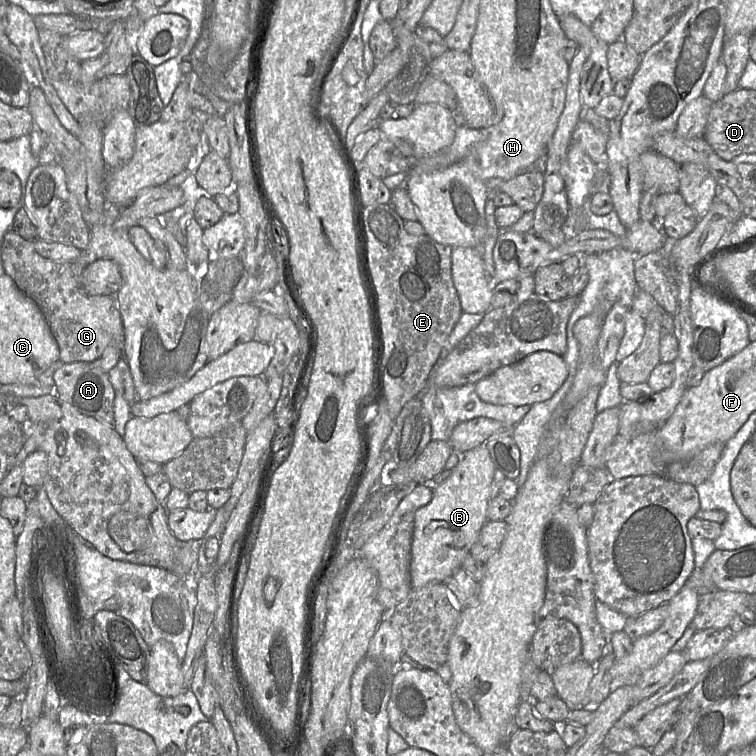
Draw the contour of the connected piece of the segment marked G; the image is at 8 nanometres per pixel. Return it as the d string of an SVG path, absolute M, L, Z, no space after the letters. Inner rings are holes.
M12 229L8 230L2 239L1 243L1 260L3 264L3 268L5 274L10 276L15 282L16 286L21 290L26 296L28 296L31 300L33 300L36 305L40 308L43 313L48 326L50 328L51 333L53 334L59 348L60 360L65 364L73 363L73 362L93 362L98 359L104 352L104 350L110 346L115 345L118 346L122 351L123 358L123 343L124 343L124 325L122 321L121 313L118 309L115 296L113 295L89 295L87 294L82 286L81 286L81 276L84 269L88 266L85 265L84 261L74 260L72 262L58 263L47 258L40 256L34 249L33 241L28 241L23 239L21 236L16 234Z

